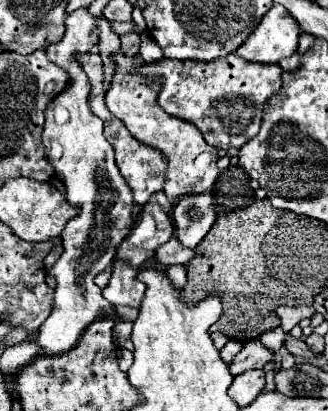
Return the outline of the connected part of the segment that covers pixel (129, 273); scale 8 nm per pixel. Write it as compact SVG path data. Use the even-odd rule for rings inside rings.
M116 263L114 271L112 271L112 279L110 283L102 289L102 297L106 301L110 301L114 307L118 305L126 305L126 307L140 307L140 301L144 297L144 283L134 281L136 279L136 269L124 265L124 263Z

